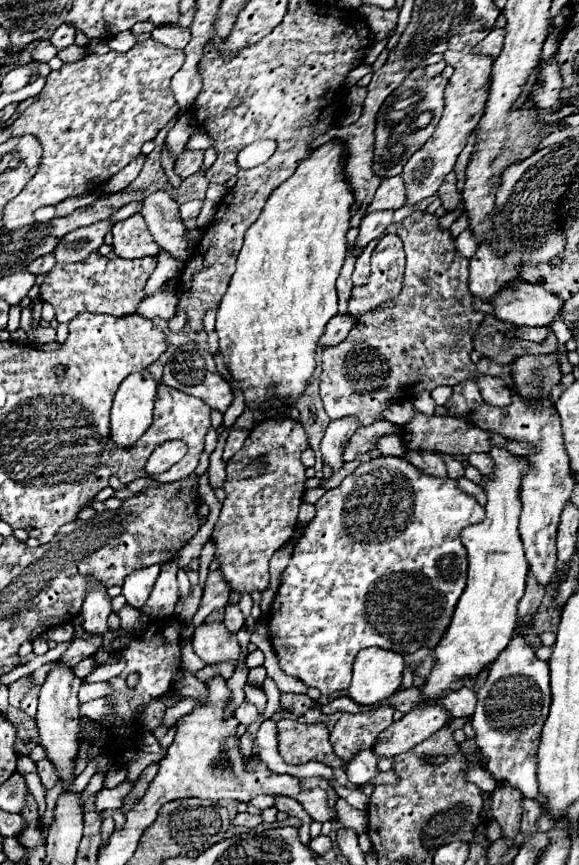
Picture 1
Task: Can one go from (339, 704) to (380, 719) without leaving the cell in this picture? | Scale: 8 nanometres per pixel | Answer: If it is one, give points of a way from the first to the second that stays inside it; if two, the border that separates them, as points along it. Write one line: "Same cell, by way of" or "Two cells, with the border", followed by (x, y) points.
Two cells, with the border (343, 713), (365, 713), (368, 711), (373, 711), (374, 709), (379, 709), (380, 707), (382, 707), (383, 704)

